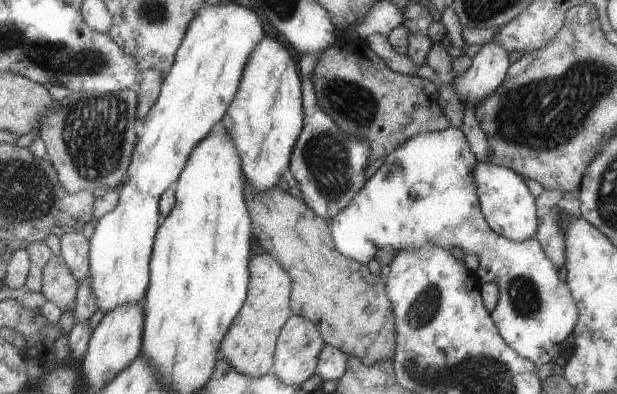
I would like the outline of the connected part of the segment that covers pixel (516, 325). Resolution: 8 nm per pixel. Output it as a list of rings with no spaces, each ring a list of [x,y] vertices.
[[[449,126],[440,131],[414,134],[386,156],[385,162],[365,181],[340,213],[327,220],[332,244],[348,259],[364,265],[384,246],[399,252],[408,247],[435,243],[438,247],[457,246],[464,255],[477,255],[479,284],[493,283],[498,289],[497,303],[490,314],[501,338],[518,355],[535,364],[535,367],[546,362],[553,364],[565,348],[565,338],[575,328],[578,318],[576,302],[567,282],[559,278],[557,266],[547,257],[535,237],[516,243],[498,235],[485,222],[480,211],[476,179],[472,173],[476,164],[468,139],[460,128]]]

